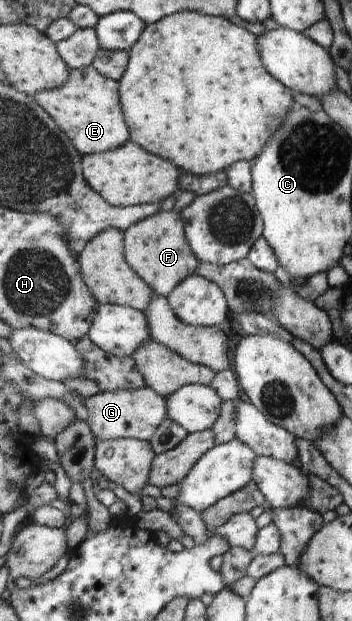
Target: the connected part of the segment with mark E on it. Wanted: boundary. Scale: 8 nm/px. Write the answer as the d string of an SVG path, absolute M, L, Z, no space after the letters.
M94 66L75 69L71 79L61 89L47 89L35 93L40 105L59 123L83 156L105 153L123 147L131 141L131 131L121 101L120 82L105 77Z

